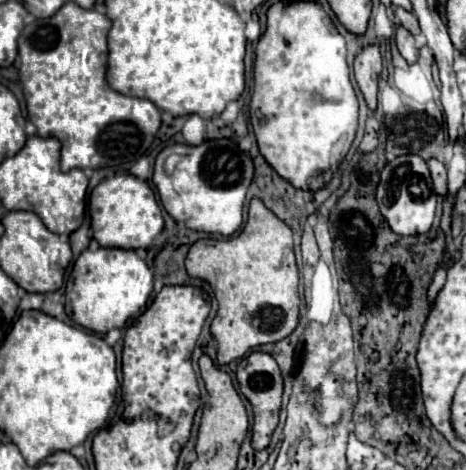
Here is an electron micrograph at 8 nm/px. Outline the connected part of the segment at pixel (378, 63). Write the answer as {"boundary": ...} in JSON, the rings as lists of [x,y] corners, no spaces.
{"boundary":[[[378,45],[364,47],[354,59],[354,77],[370,111],[376,111],[376,91],[380,73],[382,73],[382,59]]]}

